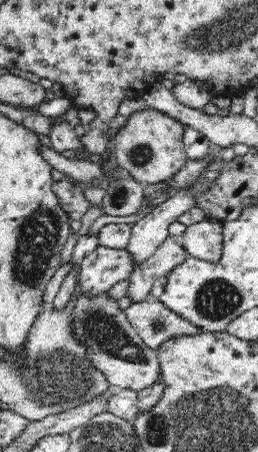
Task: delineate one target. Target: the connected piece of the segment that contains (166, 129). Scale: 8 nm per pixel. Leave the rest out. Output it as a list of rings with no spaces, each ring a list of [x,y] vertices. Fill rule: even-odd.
[[[150,107],[128,116],[124,126],[115,135],[115,156],[119,168],[137,182],[157,184],[175,176],[190,159],[182,141],[186,126]]]

